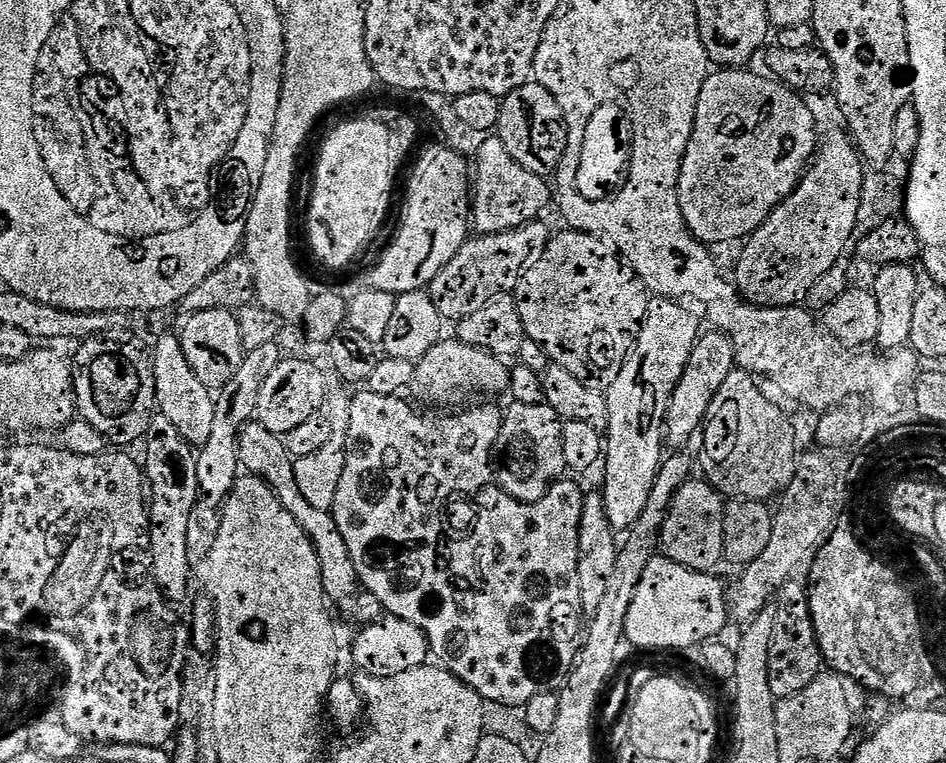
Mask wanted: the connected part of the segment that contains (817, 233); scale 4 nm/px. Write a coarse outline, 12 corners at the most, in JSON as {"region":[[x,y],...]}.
{"region":[[819,141],[795,190],[747,237],[734,283],[790,308],[841,263],[865,161]]}

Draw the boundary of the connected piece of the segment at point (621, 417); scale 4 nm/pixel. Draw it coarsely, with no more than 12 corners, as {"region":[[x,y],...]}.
{"region":[[648,301],[606,389],[606,514],[628,530],[666,452],[668,403],[702,328]]}

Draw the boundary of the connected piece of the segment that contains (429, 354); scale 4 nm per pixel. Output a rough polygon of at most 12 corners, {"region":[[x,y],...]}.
{"region":[[441,338],[414,365],[410,392],[440,404],[507,393],[501,357]]}

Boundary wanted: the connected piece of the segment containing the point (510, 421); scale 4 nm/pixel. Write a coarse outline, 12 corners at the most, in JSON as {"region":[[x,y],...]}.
{"region":[[509,403],[492,447],[496,483],[523,504],[565,475],[564,421]]}

